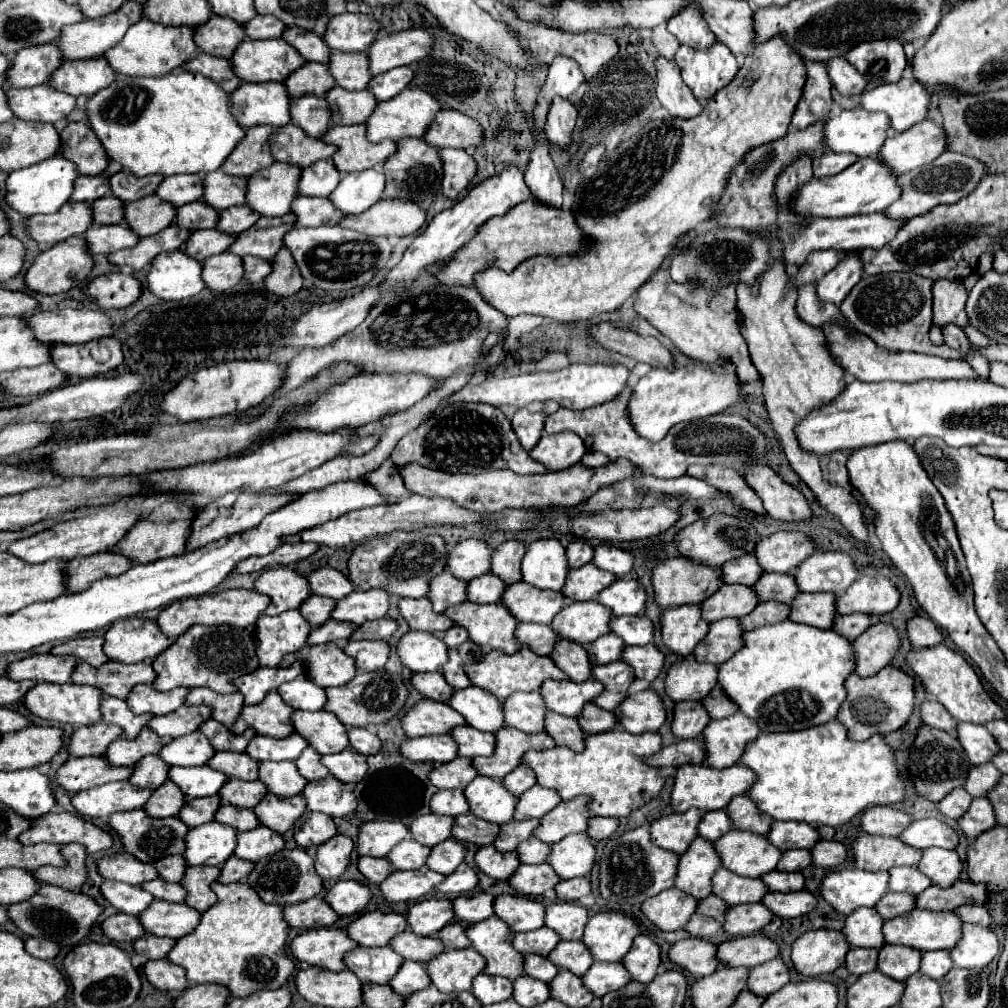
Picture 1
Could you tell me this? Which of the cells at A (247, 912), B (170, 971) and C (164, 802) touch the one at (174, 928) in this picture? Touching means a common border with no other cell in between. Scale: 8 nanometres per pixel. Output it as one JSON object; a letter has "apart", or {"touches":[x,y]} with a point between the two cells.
{"A":{"touches":[192,930]},"B":"apart","C":"apart"}

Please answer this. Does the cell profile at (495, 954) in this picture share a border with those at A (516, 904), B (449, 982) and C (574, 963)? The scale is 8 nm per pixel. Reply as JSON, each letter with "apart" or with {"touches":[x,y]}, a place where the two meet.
{"A":{"touches":[505,922]},"B":{"touches":[480,955]},"C":"apart"}

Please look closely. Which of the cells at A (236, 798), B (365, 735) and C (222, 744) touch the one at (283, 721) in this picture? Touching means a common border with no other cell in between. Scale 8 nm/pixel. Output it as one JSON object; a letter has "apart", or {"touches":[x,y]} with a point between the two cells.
{"A":"apart","B":"apart","C":{"touches":[238,733]}}

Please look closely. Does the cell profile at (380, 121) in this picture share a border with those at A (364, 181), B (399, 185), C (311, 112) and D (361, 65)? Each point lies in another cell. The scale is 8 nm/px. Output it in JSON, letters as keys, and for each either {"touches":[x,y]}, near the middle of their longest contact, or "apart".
{"A":"apart","B":{"touches":[410,137]},"C":"apart","D":"apart"}

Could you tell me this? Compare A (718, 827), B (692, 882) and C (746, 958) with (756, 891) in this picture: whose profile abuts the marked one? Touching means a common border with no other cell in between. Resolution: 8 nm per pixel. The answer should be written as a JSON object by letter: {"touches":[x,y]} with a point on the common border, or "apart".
{"A":"apart","B":{"touches":[712,878]},"C":"apart"}

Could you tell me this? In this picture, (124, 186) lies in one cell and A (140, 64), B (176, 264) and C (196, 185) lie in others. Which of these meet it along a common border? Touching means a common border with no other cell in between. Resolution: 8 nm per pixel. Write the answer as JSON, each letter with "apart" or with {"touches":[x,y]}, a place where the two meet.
{"A":"apart","B":"apart","C":{"touches":[159,185]}}

